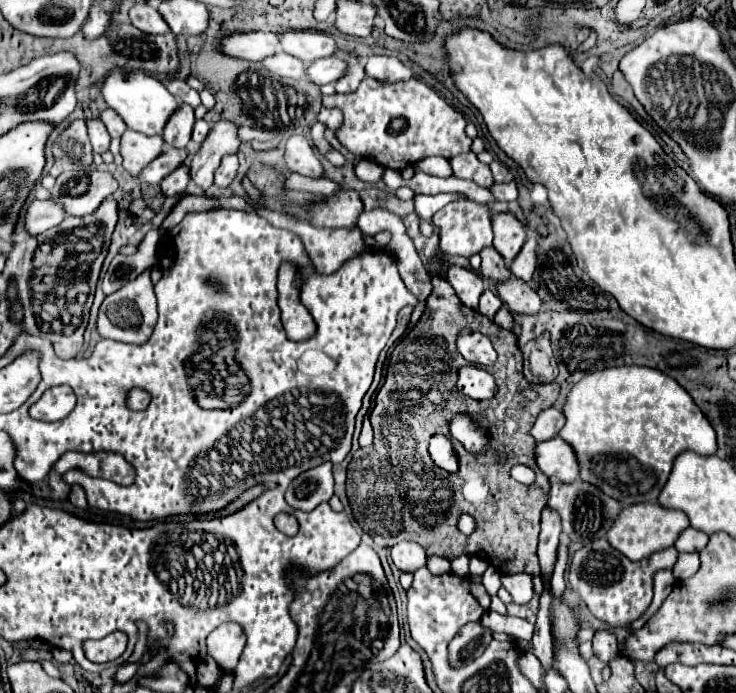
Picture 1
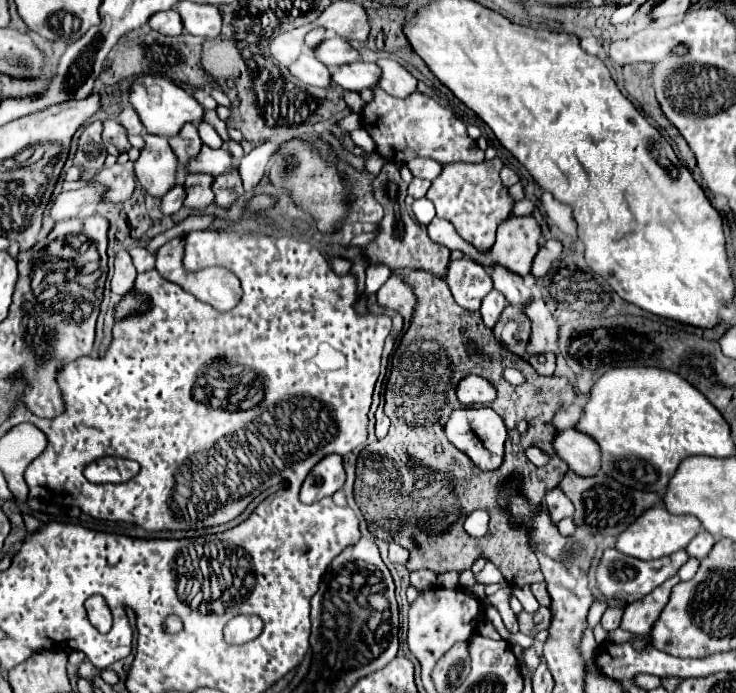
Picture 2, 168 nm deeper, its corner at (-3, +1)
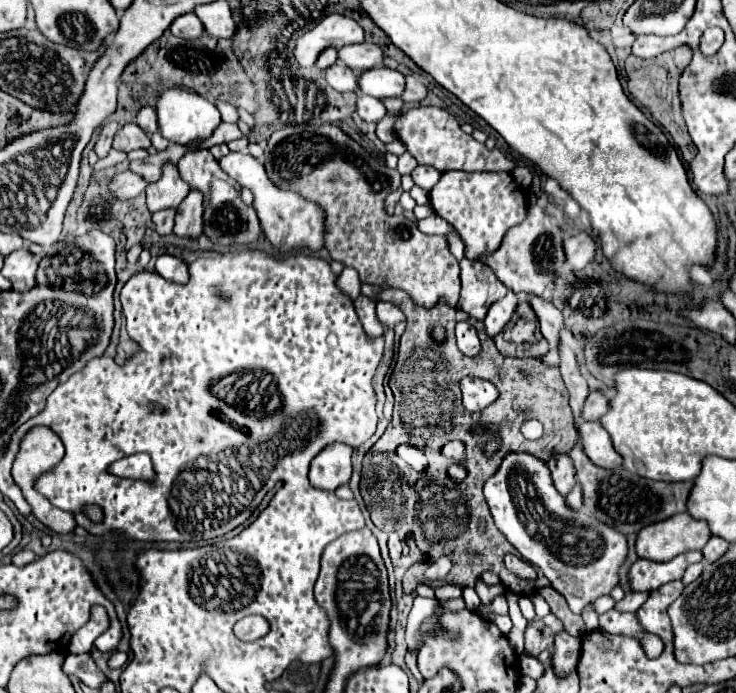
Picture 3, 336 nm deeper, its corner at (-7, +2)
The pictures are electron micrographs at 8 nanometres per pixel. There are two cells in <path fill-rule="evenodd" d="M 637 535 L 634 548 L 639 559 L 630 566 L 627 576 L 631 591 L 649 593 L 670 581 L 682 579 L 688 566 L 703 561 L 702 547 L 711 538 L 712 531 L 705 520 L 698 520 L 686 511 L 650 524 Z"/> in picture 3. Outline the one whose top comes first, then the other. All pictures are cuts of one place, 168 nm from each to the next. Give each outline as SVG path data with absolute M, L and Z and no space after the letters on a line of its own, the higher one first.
M686 511L672 515L667 520L650 524L638 531L637 535L634 548L639 558L654 562L667 562L675 556L685 555L685 552L702 551L702 547L705 547L706 542L711 538L712 531L705 520L698 520Z
M702 551L685 552L667 562L654 562L639 558L628 570L631 591L653 592L664 584L682 579L682 575L691 564L703 561Z

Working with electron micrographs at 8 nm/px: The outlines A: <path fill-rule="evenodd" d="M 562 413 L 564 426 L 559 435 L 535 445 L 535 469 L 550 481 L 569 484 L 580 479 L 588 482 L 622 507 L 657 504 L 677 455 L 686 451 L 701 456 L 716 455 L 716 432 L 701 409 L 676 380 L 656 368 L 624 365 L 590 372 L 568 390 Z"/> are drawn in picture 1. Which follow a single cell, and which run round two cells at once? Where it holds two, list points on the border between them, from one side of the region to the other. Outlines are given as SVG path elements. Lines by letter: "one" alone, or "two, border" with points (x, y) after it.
A: two, border (557, 435), (572, 449), (578, 466), (579, 478)

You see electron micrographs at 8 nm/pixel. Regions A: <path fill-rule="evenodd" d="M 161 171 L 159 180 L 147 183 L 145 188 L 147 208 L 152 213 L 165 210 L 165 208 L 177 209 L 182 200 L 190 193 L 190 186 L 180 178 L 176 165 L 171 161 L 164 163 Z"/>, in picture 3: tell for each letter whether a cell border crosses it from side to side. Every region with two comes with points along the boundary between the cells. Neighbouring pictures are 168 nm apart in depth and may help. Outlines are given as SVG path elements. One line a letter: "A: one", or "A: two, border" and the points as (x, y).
A: one

